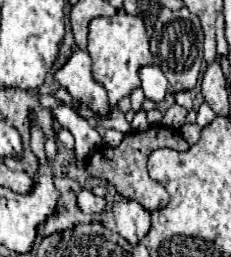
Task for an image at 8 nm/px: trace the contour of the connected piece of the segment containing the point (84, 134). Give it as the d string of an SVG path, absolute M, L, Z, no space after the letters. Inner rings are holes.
M62 104L62 106L54 108L52 114L76 138L76 158L78 160L86 160L88 156L92 156L92 152L96 152L96 148L102 146L102 136L88 124L86 118L82 118L72 108Z

